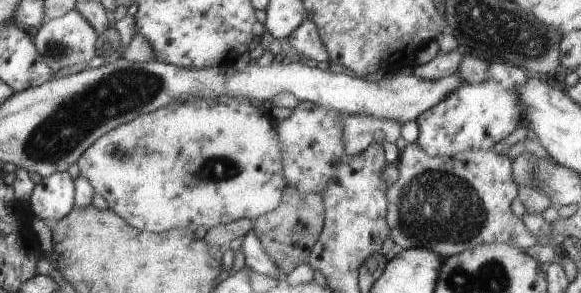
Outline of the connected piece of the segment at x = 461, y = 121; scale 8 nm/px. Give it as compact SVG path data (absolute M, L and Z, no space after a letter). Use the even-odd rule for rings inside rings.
M490 64L483 82L467 83L415 120L419 127L417 144L434 156L453 157L462 151L492 149L524 122L522 86L529 80L519 66Z

